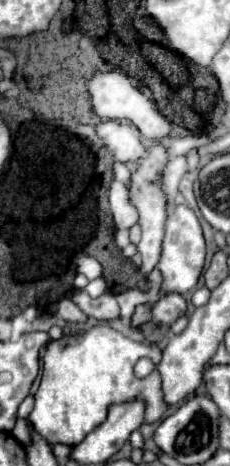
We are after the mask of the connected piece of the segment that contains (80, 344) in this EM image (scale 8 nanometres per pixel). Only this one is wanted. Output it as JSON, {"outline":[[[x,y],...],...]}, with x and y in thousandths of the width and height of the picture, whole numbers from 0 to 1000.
{"outline":[[[422,695],[387,704],[378,712],[335,712],[274,721],[265,730],[222,730],[204,738],[196,764],[187,764],[187,803],[178,803],[178,824],[170,837],[152,841],[152,871],[135,888],[117,893],[117,906],[143,914],[152,927],[170,927],[213,953],[291,953],[326,957],[343,953],[404,918],[422,918],[439,906],[465,897],[465,880],[483,867],[535,867],[535,863],[578,863],[578,858],[622,858],[630,863],[630,906],[683,906],[735,876],[735,867],[709,854],[700,841],[700,815],[691,798],[665,794],[630,811],[596,811],[578,790],[604,768],[657,768],[674,781],[700,777],[700,751],[683,738],[630,738],[570,730],[535,721],[526,712],[491,708],[474,695]]]}

